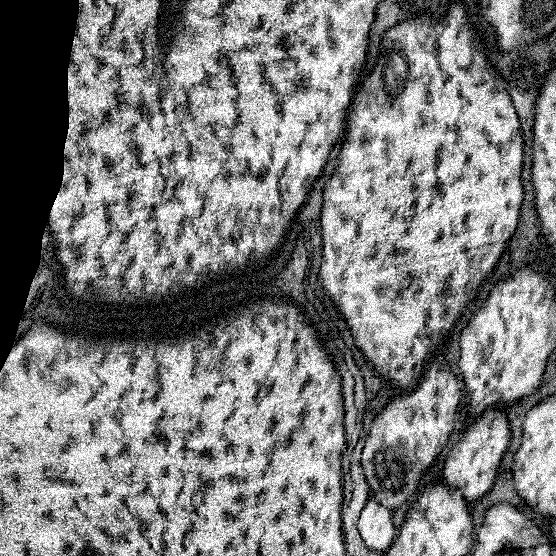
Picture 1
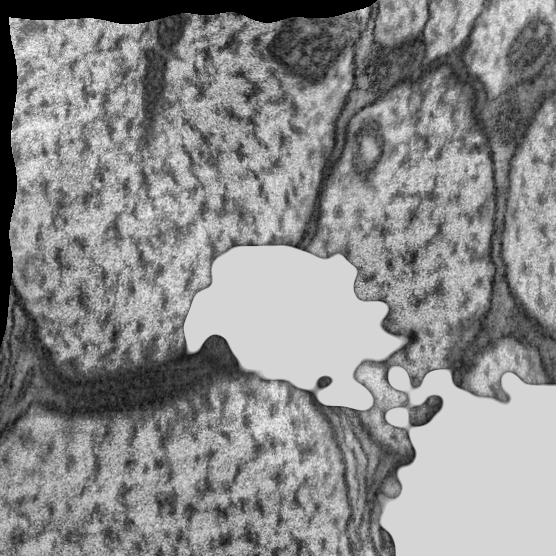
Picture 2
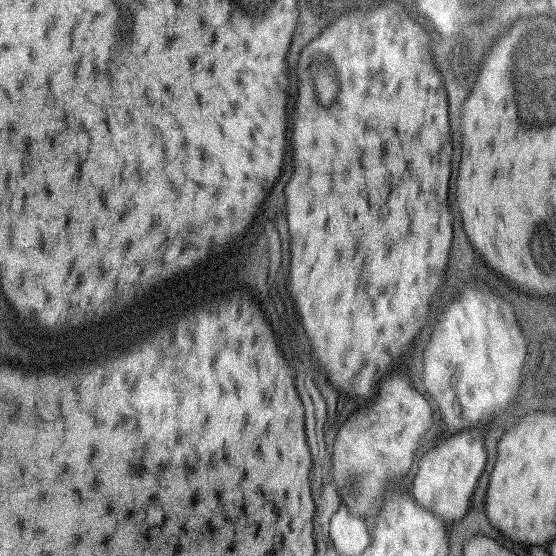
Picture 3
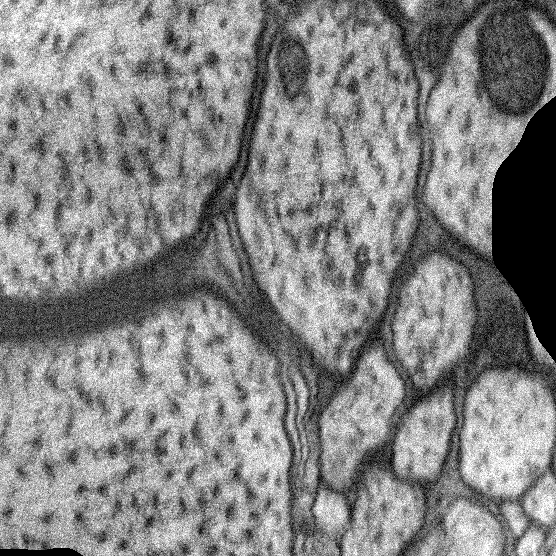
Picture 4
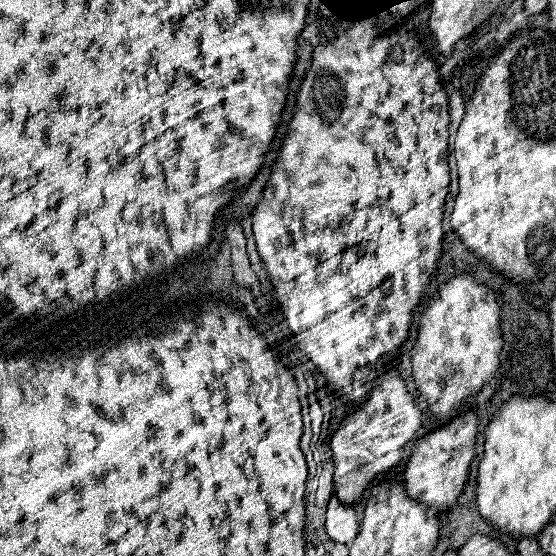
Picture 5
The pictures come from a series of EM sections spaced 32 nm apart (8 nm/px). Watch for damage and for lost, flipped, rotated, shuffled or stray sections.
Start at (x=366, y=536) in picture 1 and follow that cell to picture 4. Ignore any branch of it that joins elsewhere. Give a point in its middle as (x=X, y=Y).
(x=331, y=512)

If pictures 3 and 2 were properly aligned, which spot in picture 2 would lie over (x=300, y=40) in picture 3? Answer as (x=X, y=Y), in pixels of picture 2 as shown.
(x=352, y=105)

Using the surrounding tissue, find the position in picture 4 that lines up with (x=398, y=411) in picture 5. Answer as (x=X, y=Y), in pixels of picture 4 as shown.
(x=383, y=381)

